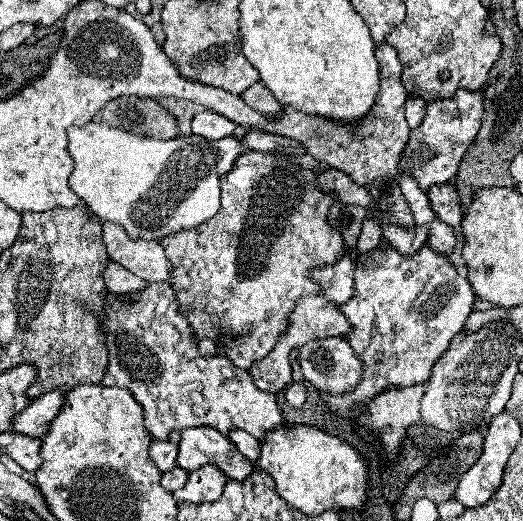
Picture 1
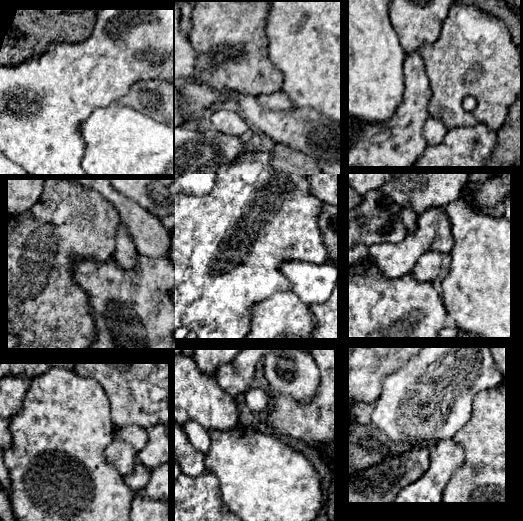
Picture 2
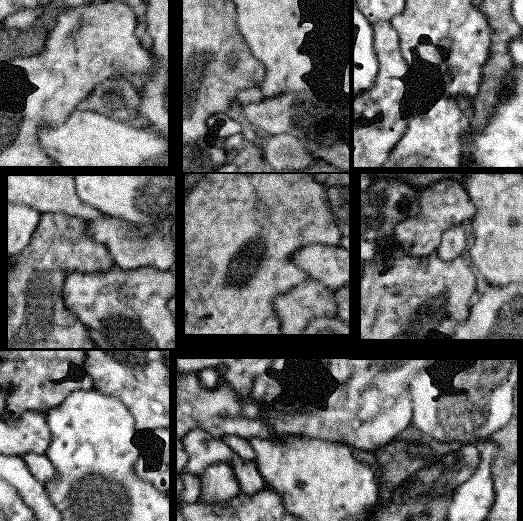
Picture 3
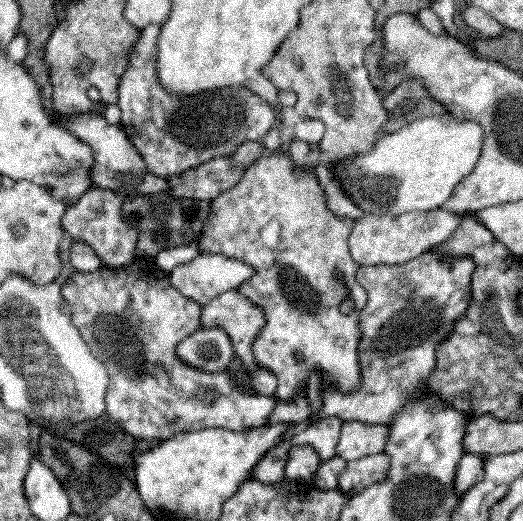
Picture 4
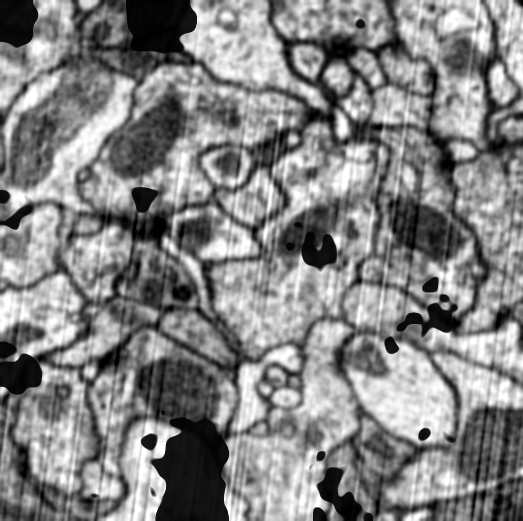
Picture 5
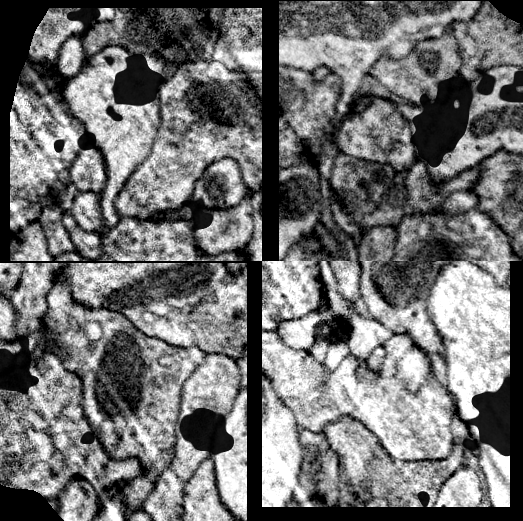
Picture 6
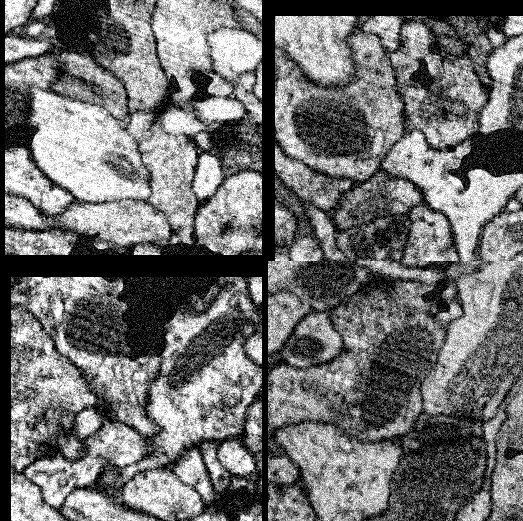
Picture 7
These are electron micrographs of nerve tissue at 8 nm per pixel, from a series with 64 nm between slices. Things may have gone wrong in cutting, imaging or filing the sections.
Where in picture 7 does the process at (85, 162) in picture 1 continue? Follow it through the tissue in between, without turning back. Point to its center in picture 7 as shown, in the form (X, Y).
(76, 144)

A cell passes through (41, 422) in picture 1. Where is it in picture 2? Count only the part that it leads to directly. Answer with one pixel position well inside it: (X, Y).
(3, 398)

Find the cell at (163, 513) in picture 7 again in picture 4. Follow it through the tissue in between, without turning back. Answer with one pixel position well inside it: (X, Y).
(374, 469)

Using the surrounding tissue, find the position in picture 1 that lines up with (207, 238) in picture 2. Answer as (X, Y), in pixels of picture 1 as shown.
(217, 256)

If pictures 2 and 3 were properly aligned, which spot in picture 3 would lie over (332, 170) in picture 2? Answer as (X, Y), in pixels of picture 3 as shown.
(333, 154)

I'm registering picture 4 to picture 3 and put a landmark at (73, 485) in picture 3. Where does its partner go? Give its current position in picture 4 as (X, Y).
(443, 481)

